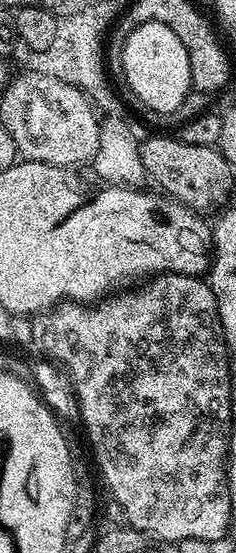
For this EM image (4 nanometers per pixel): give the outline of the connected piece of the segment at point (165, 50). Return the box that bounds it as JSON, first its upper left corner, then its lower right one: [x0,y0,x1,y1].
[122,23,191,111]

